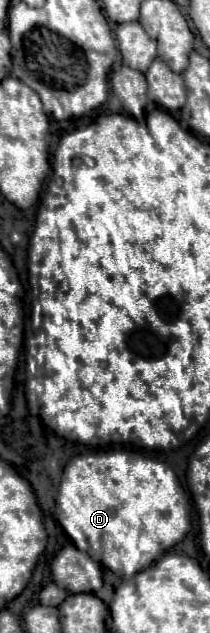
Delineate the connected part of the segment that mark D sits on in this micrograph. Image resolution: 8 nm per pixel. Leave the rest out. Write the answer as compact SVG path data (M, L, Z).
M100 450L100 452L76 455L72 457L72 459L68 461L68 465L64 467L64 473L62 473L62 481L60 481L56 499L56 519L60 521L60 525L64 527L64 531L68 533L68 537L74 541L74 545L76 545L80 551L86 551L94 561L102 563L102 565L108 567L112 573L116 573L116 575L120 575L120 577L124 577L124 579L132 579L138 571L146 569L154 559L158 559L158 557L164 555L170 547L174 547L176 543L180 543L180 541L184 539L184 535L186 535L188 529L190 529L190 505L188 505L188 497L186 497L184 489L180 487L180 483L178 483L178 479L176 479L176 473L174 473L165 462L145 457L132 451L112 450L109 453L109 451Z

